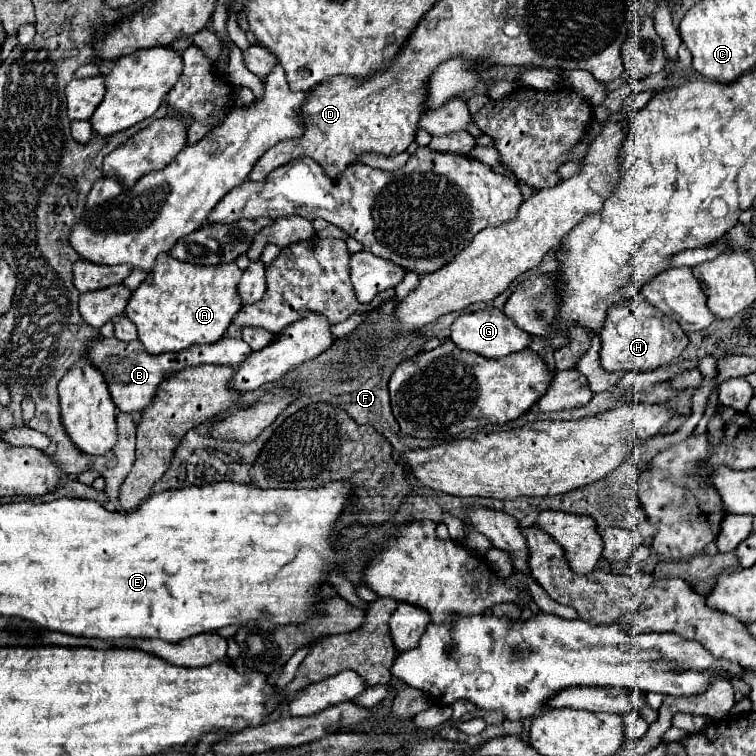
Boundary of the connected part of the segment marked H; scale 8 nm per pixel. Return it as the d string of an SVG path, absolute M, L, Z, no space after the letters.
M642 297L638 299L622 299L614 303L600 331L602 349L600 349L600 365L604 371L628 373L628 371L654 371L662 365L672 363L680 353L688 347L688 337L676 325L676 321L664 317L658 309L652 309Z

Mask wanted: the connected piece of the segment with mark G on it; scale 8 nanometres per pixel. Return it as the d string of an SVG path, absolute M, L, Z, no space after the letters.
M490 307L490 309L480 309L480 311L472 311L472 313L464 313L460 315L454 323L452 323L452 335L450 339L464 351L474 351L482 357L488 359L502 359L510 353L522 351L530 345L530 335L526 331L522 331L502 309Z

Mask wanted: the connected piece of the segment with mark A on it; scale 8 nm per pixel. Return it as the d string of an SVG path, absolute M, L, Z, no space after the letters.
M164 255L158 259L156 269L148 273L148 277L140 283L136 291L132 291L124 315L138 327L138 339L144 343L146 351L150 355L160 355L168 351L182 351L192 345L202 343L216 343L220 339L228 325L232 323L232 317L242 305L240 293L238 293L238 281L240 281L242 269L232 261L224 265L192 265L192 263L180 263L170 255Z

